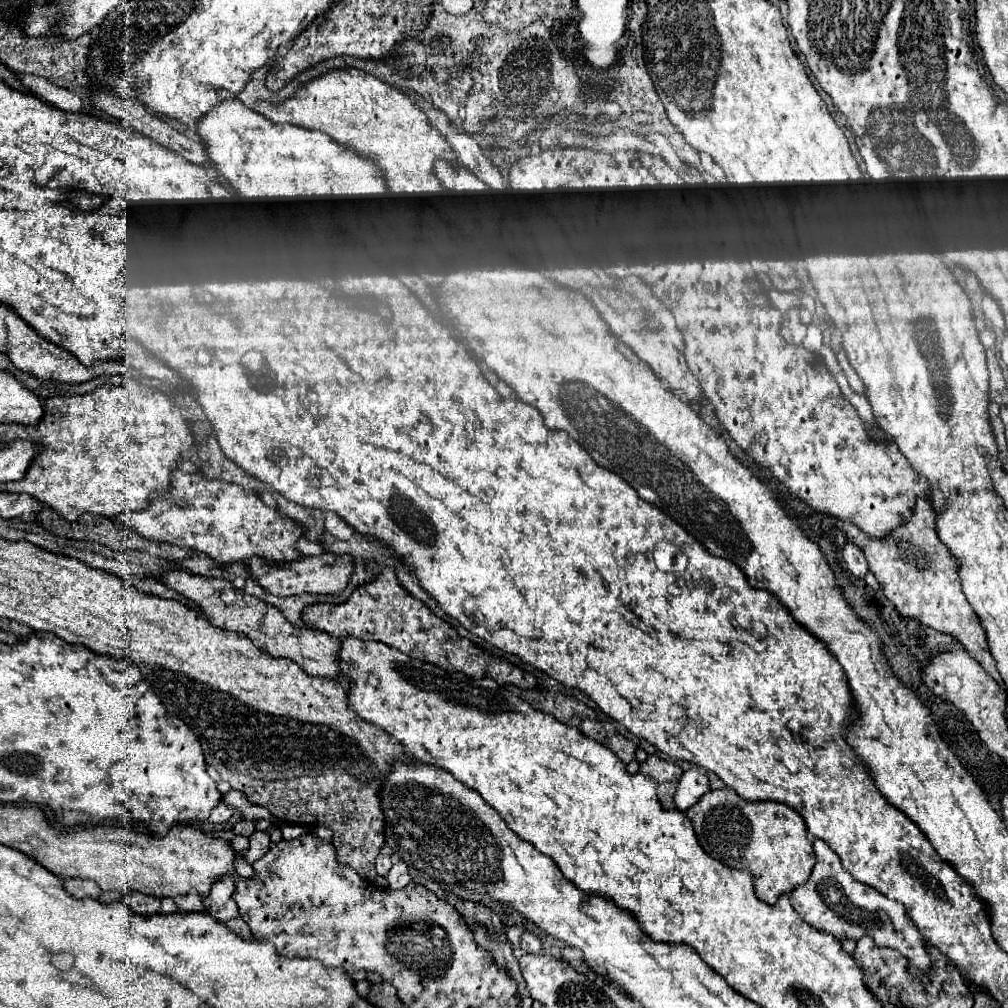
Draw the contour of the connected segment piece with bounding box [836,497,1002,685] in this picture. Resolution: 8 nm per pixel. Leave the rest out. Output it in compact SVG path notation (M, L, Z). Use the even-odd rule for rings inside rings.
M918 497L912 519L896 527L886 539L884 537L872 539L864 535L862 529L856 529L856 525L846 521L836 521L836 525L848 535L852 543L856 543L864 551L870 571L880 581L884 595L894 603L900 615L920 619L926 627L952 635L990 673L990 677L994 677L1002 685L1000 673L996 671L996 661L990 655L990 649L986 643L986 633L960 589L956 563L952 561L954 557L950 557L950 551L938 539L934 519L936 515L930 503Z

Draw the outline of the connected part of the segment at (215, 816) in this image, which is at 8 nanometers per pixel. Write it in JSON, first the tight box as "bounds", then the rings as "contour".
{"bounds":[210,801,234,823],"contour":[[[220,801],[218,805],[216,805],[216,809],[212,809],[212,813],[210,813],[210,823],[226,823],[230,817],[232,817],[232,813],[234,813],[234,807],[230,807],[228,803],[224,803],[224,801]]]}

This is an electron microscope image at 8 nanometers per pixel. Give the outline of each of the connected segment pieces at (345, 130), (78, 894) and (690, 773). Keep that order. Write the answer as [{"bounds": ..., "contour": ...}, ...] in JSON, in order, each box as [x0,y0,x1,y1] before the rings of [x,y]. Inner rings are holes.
[{"bounds":[256,69,460,193],"contour":[[[342,69],[326,73],[306,83],[282,105],[258,103],[256,109],[274,123],[292,123],[304,129],[322,131],[336,143],[354,147],[360,155],[374,159],[386,173],[390,193],[442,193],[444,187],[434,173],[434,163],[444,159],[452,161],[452,165],[460,165],[454,149],[440,131],[430,125],[424,111],[398,89],[364,71]]]},{"bounds":[64,879,100,899],"contour":[[[66,879],[64,881],[64,887],[68,889],[68,893],[76,899],[98,899],[100,897],[100,889],[94,881],[88,881],[88,879]]]},{"bounds":[674,767,710,811],"contour":[[[692,767],[688,771],[682,773],[680,781],[678,781],[678,789],[674,793],[674,803],[678,811],[686,811],[688,807],[692,807],[706,791],[710,791],[708,779],[704,773],[698,771],[698,767]]]}]

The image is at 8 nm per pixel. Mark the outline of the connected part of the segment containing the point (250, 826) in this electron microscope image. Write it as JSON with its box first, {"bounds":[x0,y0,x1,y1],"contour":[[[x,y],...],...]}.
{"bounds":[232,819,256,837],"contour":[[[240,819],[238,823],[234,823],[232,825],[232,831],[236,833],[236,835],[246,835],[246,837],[250,837],[254,831],[256,831],[256,819]]]}

